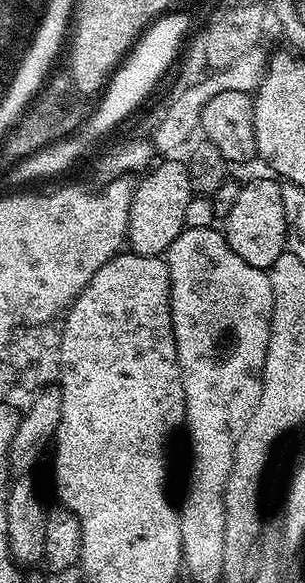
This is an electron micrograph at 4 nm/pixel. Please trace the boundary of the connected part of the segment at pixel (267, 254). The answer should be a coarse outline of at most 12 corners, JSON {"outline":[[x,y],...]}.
{"outline":[[281,183],[241,188],[226,241],[262,269],[287,249]]}

